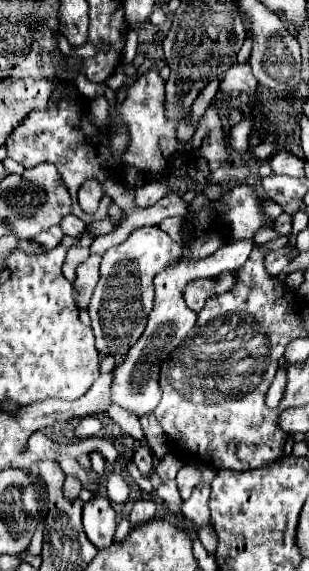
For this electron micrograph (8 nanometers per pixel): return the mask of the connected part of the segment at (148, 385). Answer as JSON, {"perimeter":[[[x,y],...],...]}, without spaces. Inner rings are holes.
{"perimeter":[[[238,239],[238,241],[230,241],[226,245],[222,245],[214,255],[200,259],[200,261],[190,261],[186,257],[180,259],[178,265],[174,267],[166,267],[158,273],[158,277],[154,279],[154,287],[156,287],[156,301],[154,301],[154,309],[150,311],[148,317],[148,325],[142,333],[142,337],[138,339],[138,343],[126,353],[126,361],[122,361],[122,365],[118,365],[116,373],[114,373],[114,403],[126,409],[136,411],[138,415],[150,413],[156,409],[158,401],[160,401],[160,389],[158,389],[158,373],[160,373],[160,365],[162,361],[168,357],[170,351],[174,351],[176,345],[180,345],[186,337],[186,333],[194,327],[196,321],[196,313],[192,309],[186,307],[184,297],[182,297],[182,289],[186,287],[186,283],[190,279],[198,279],[198,277],[214,277],[226,269],[234,271],[240,269],[250,251],[254,247],[252,239]]]}

